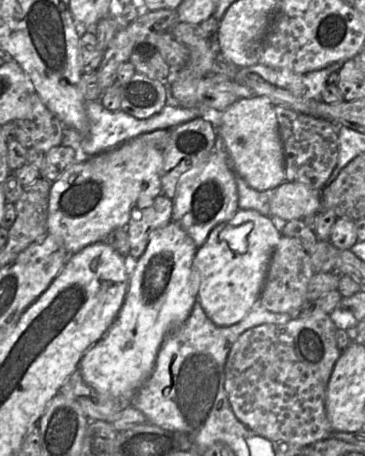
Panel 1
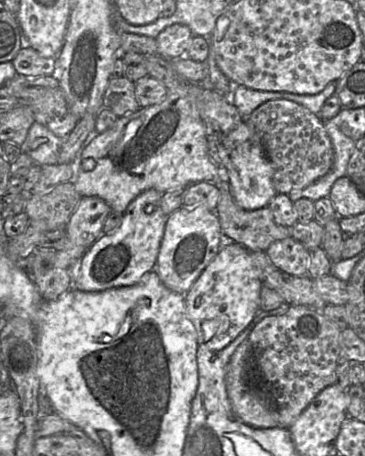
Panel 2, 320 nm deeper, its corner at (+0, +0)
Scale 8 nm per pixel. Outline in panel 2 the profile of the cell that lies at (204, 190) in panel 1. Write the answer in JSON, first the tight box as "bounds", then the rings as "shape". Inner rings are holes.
{"bounds":[155,206,224,294],"shape":[[[182,206],[166,221],[155,271],[170,290],[186,294],[224,245],[224,234],[216,212],[204,206]]]}

